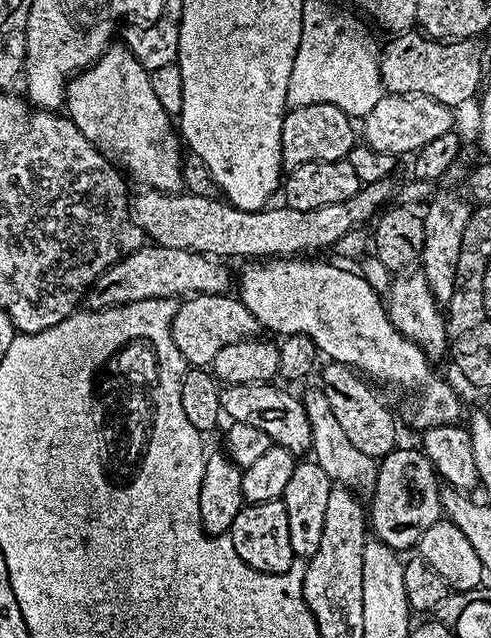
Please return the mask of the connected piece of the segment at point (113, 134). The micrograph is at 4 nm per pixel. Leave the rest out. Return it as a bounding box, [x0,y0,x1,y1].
[66,47,184,193]

